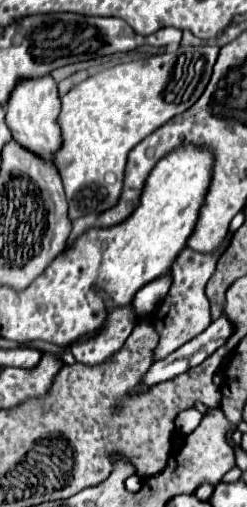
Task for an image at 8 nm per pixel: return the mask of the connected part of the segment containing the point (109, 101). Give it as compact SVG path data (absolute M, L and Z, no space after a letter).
M183 46L175 54L165 52L147 60L117 64L89 76L61 98L61 148L53 160L65 186L71 220L115 206L129 150L167 120L191 108L195 90L199 100L203 94L201 84L203 88L209 84L217 54L217 46Z

